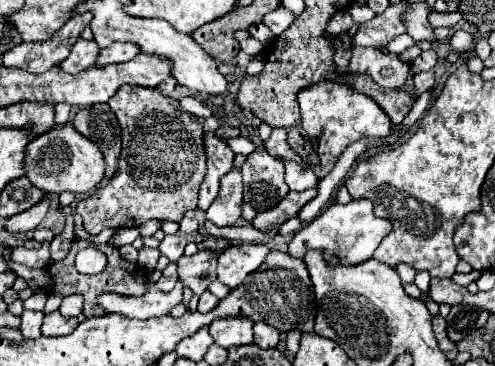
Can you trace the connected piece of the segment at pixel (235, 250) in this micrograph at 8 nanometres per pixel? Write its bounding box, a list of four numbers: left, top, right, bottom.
[217,244,269,288]

